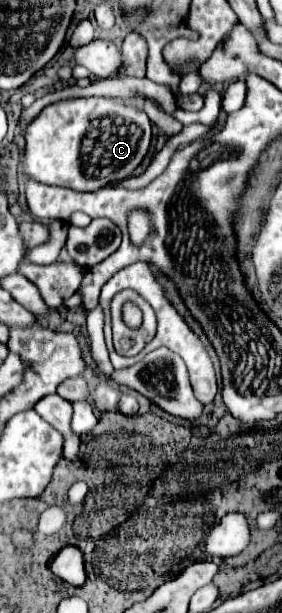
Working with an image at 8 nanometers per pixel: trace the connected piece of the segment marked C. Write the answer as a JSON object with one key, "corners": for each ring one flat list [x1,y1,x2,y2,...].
{"corners":[[72,98,46,106,26,128,24,174,42,184,94,192,134,174,152,138,146,112,112,98]]}

